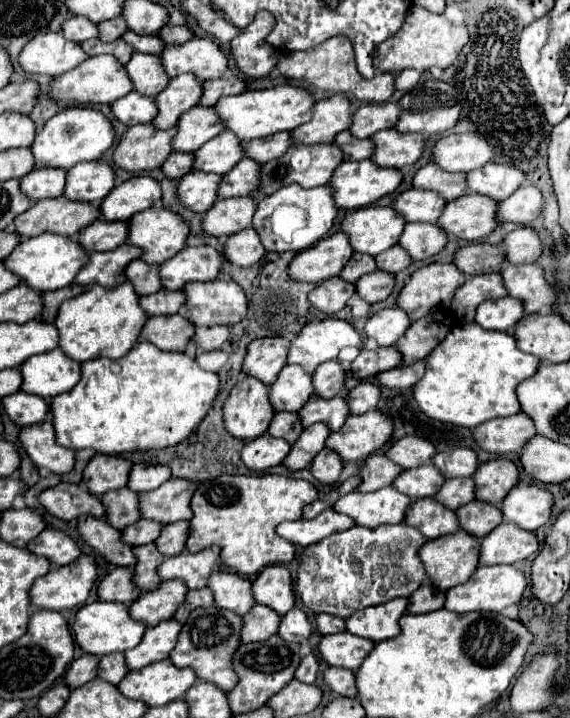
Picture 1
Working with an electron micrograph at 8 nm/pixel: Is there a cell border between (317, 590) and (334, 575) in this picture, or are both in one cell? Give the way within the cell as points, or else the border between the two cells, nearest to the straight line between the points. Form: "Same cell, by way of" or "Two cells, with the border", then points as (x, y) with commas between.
Same cell, by way of (331, 587)

